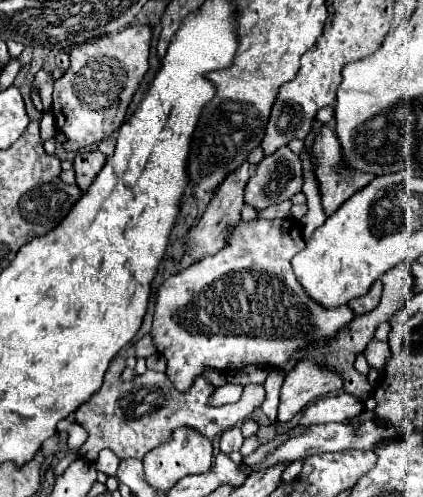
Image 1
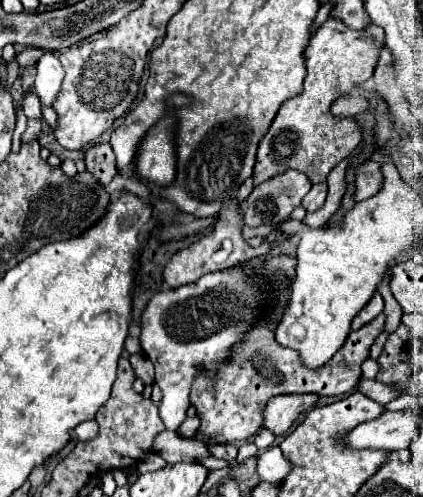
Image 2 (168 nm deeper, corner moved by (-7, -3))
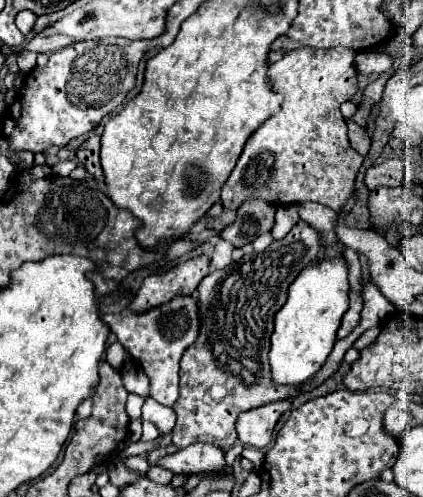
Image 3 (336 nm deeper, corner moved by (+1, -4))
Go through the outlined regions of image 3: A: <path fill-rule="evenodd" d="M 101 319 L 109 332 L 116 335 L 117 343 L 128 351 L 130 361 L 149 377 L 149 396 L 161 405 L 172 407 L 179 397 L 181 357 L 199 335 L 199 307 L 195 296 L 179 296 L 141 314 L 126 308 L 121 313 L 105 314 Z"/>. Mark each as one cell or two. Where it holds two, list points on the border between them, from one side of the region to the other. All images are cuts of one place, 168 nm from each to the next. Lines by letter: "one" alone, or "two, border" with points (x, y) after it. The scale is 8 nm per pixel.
A: one

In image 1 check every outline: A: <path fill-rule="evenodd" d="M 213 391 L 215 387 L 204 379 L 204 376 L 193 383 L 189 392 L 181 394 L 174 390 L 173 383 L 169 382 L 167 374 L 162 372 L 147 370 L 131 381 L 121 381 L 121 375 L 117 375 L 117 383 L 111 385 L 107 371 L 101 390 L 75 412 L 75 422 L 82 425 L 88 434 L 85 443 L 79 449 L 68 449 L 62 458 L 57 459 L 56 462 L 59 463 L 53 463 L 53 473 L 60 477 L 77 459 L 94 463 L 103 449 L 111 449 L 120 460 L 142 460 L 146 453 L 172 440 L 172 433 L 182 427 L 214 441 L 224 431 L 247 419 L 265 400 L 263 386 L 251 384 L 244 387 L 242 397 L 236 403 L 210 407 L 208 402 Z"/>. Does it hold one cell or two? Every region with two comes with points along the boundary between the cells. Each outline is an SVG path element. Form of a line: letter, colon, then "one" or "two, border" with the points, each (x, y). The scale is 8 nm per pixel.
A: one

